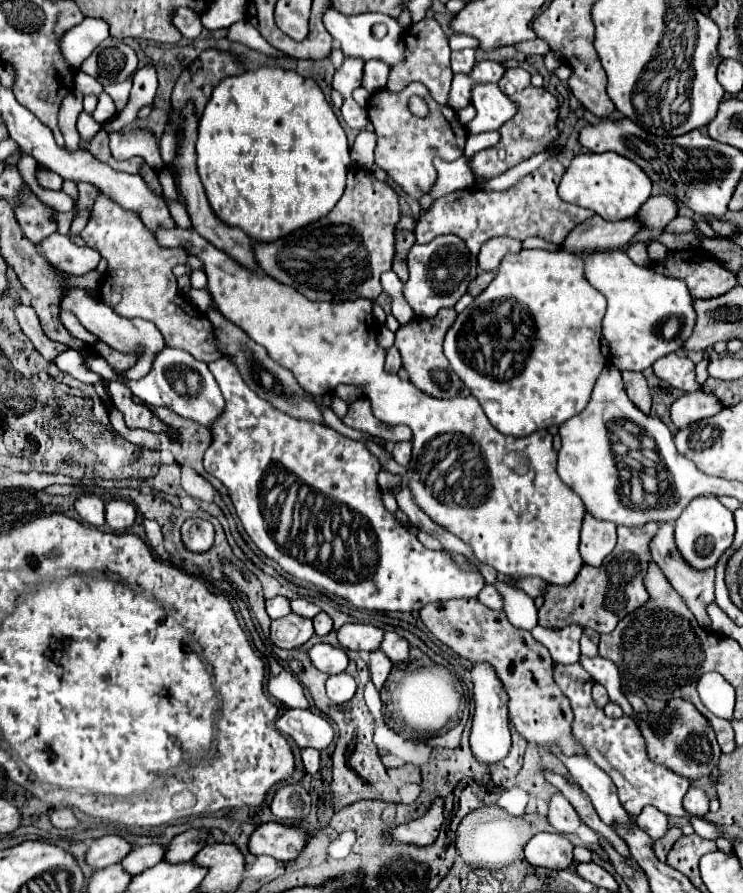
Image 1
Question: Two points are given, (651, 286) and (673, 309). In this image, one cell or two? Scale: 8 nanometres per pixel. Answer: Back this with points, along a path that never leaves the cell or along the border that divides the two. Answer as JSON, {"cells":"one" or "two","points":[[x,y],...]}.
{"cells":"one","points":[[661,299]]}

